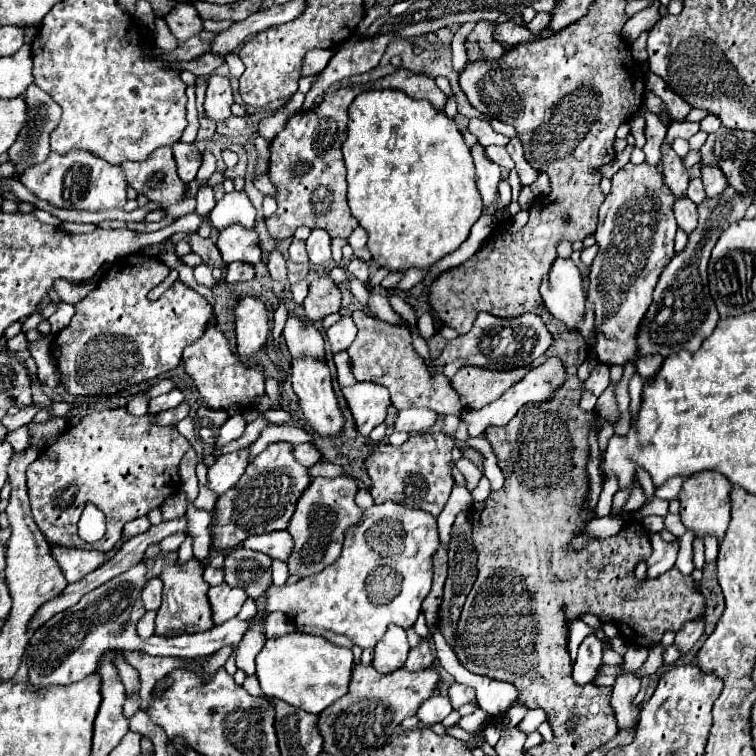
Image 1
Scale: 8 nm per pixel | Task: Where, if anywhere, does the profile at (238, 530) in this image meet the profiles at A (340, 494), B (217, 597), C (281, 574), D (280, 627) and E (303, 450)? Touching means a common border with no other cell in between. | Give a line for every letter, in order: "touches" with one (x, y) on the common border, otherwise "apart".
A: touches (296, 503)
B: apart
C: apart
D: apart
E: touches (296, 459)

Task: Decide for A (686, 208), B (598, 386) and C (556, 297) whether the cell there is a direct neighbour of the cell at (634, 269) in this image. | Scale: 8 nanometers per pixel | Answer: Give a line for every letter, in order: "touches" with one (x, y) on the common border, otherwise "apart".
A: touches (673, 213)
B: touches (603, 363)
C: touches (586, 293)

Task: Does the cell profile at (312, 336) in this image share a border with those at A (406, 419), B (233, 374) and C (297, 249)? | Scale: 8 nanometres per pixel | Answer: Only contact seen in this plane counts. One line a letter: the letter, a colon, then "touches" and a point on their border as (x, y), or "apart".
A: apart
B: apart
C: apart

